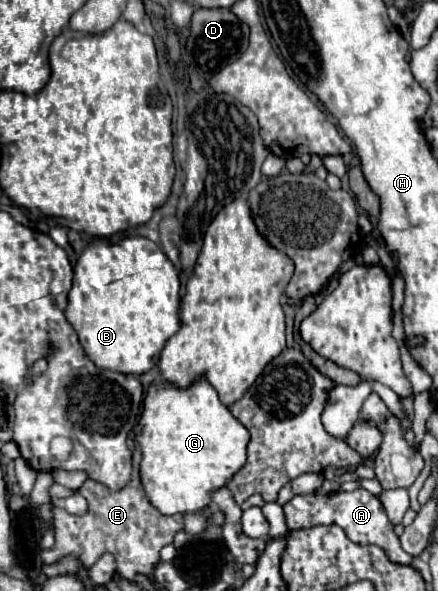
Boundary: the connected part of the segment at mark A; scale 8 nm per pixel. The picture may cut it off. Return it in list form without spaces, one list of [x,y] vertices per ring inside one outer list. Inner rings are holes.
[[[356,489],[352,493],[346,491],[338,491],[332,495],[306,495],[306,497],[294,497],[292,501],[288,501],[284,505],[284,513],[286,513],[286,523],[288,529],[308,529],[308,527],[316,527],[316,525],[340,525],[344,529],[344,533],[348,535],[350,541],[358,543],[358,545],[378,545],[386,551],[386,555],[390,557],[392,563],[400,563],[400,565],[410,565],[412,563],[412,555],[408,555],[398,541],[398,535],[394,533],[394,525],[390,523],[382,503],[370,495],[366,489]]]

